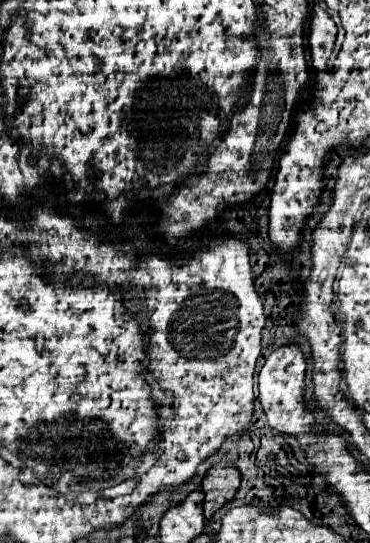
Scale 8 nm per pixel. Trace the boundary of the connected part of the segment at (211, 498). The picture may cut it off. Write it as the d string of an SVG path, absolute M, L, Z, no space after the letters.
M233 465L225 467L211 467L203 479L203 493L205 493L205 517L211 519L211 515L223 507L227 501L231 501L239 489L241 473Z

